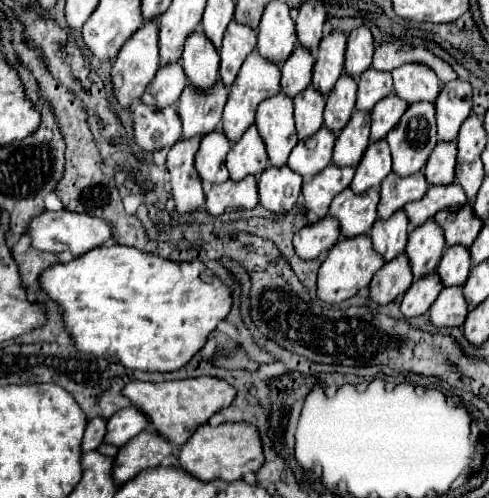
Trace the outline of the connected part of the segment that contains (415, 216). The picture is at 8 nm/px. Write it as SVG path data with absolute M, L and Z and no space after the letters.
M452 182L448 186L430 186L424 198L420 202L410 202L404 206L408 218L410 218L410 230L424 224L428 218L432 218L440 210L458 210L468 202L464 190L460 190L460 184Z

